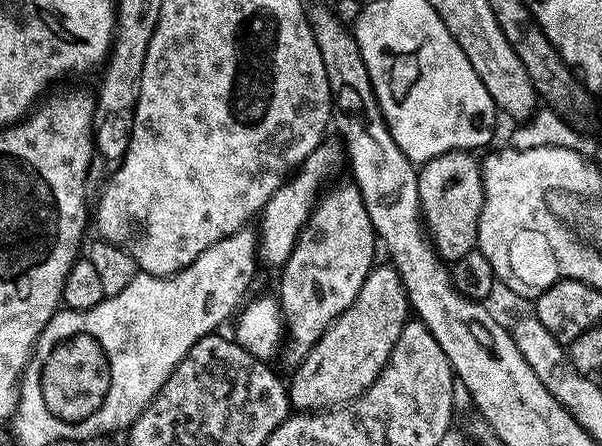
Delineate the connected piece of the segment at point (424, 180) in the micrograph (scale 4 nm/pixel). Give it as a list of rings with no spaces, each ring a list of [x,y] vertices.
[[[448,152],[420,165],[417,173],[421,215],[427,225],[427,235],[446,262],[457,261],[477,247],[479,214],[483,210],[483,178],[481,160],[473,152]]]

